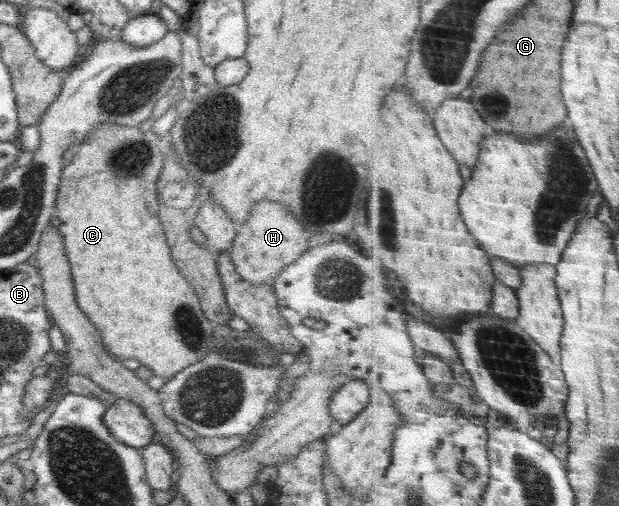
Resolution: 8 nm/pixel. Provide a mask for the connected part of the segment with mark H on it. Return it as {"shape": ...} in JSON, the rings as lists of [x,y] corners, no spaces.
{"shape":[[[260,201],[252,207],[248,219],[240,227],[229,257],[234,261],[236,271],[242,275],[242,279],[255,284],[271,283],[284,266],[296,261],[296,257],[308,249],[306,231],[294,219],[294,215],[288,213],[288,209],[280,203]]]}

